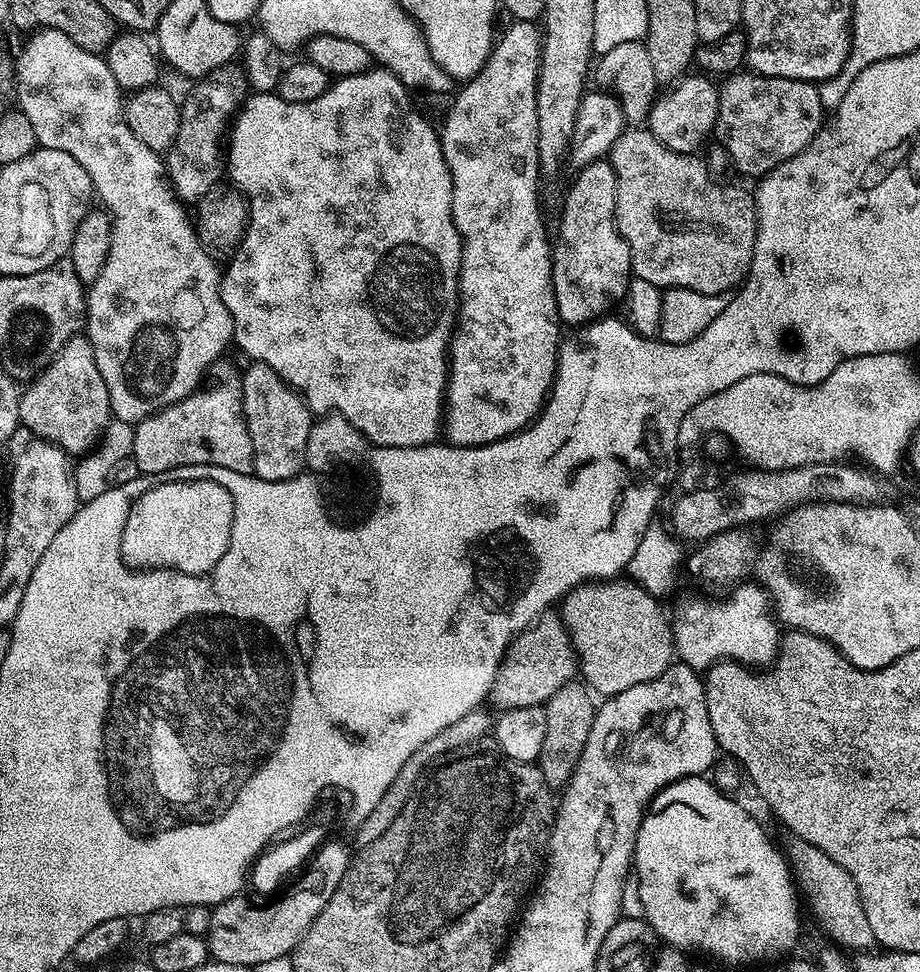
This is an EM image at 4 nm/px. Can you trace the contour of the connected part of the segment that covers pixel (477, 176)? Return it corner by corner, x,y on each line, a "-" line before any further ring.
512,20
509,23
508,32
499,33
498,39
495,41
491,54
488,55
488,61
482,66
482,70
475,78
467,81
463,85
464,88
460,93
455,93
456,101
452,104
452,109
448,112
448,117
444,120
444,129
439,129
438,135
440,145
444,151
444,157
448,163
448,169
452,172
452,220
456,224
456,229
460,231
460,238
464,241
464,254
460,259
460,271
458,273
458,313
460,312
460,325
456,328
456,333
453,331
450,336
450,371
448,374
448,386
446,389
446,440
447,443
455,444
457,448
473,448
474,446
482,446
483,444
493,444
495,440
501,440
507,436
513,436
514,433
520,431
521,428
528,427
537,416
540,415
540,410
544,406
544,401
548,399
552,390
552,381
556,378
556,361
560,354
560,345
562,343
562,321
558,310
556,309
556,299
554,298
554,290
552,289
552,250
553,245
550,243
550,232
544,229
544,220
540,217
540,200
536,195
540,192
540,180
542,181
542,173
540,170
540,159
538,158
538,102
536,101
536,80
540,76
540,65
536,63
536,36
541,33
541,29
530,20

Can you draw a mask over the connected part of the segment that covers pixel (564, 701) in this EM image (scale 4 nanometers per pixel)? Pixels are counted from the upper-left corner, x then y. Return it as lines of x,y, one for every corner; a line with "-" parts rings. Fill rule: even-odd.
573,682
562,686
543,705
546,714
546,738
542,738
542,750
538,761
542,770
542,778
546,778
548,787
553,790
567,788
574,770
578,766
578,758
582,758
582,750
586,746
586,738
590,738
590,726
594,726
597,705
592,704
593,693
583,683

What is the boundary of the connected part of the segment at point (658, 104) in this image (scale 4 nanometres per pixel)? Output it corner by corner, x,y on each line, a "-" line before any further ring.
695,74
685,75
683,78
675,81
673,92
657,95
652,103
652,108
648,112
646,119
647,131
654,134
654,138
658,138
658,142
662,142
670,150
675,152
687,152
689,154
699,153
700,147
707,142
716,131
716,119
718,118
718,110
720,109
720,93
717,85
712,85
711,79
705,78
703,75

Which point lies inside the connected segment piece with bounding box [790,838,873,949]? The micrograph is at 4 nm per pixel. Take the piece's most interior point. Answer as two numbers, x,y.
838,903

